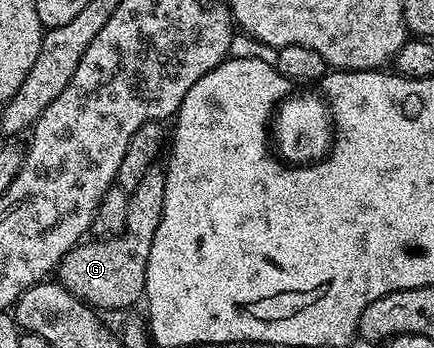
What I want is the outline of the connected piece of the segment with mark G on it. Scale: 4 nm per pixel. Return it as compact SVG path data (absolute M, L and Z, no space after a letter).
M155 166L148 170L148 174L144 174L144 178L140 178L140 186L136 186L134 192L129 193L130 201L128 202L128 222L126 223L126 229L122 231L119 236L107 236L105 238L91 239L91 244L87 242L79 243L77 248L74 248L59 262L56 269L57 283L64 285L72 295L78 300L83 300L85 304L89 304L91 308L95 310L103 310L102 308L130 308L134 303L143 299L146 291L146 267L148 266L148 254L152 250L152 238L156 238L156 226L160 226L160 218L164 214L164 190L166 189L166 174L161 167Z

